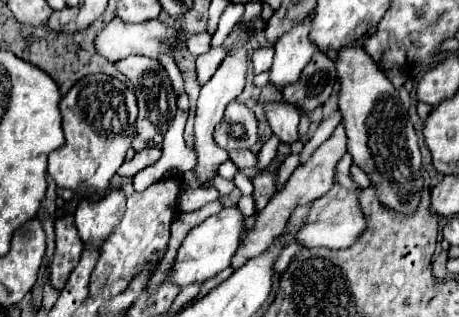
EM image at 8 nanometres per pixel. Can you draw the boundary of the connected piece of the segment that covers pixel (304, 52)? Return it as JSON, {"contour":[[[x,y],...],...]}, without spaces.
{"contour":[[[306,18],[302,24],[296,24],[274,44],[274,64],[270,68],[270,84],[280,90],[294,80],[300,80],[300,74],[312,54],[316,52],[314,44],[308,40],[312,18]]]}

